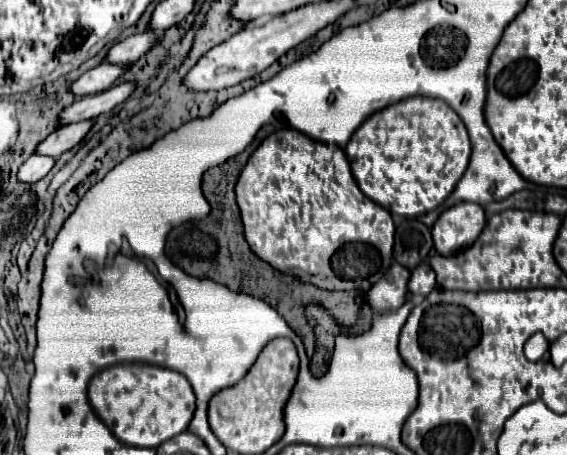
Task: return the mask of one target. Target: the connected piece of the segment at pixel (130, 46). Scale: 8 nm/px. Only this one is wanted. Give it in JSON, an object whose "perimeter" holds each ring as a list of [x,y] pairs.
{"perimeter":[[[146,31],[142,35],[132,35],[126,37],[124,41],[118,41],[112,45],[112,49],[106,53],[104,63],[134,63],[138,57],[142,57],[154,43],[158,41],[160,35],[152,35],[152,31]]]}

